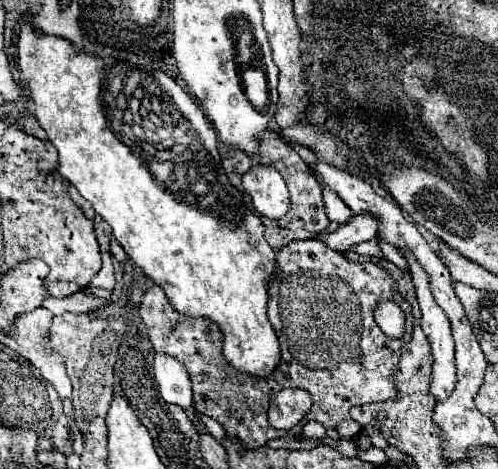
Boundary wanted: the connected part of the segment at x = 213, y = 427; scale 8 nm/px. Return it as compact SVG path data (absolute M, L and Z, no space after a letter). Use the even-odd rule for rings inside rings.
M197 413L197 416L205 424L207 431L212 434L212 436L214 436L214 438L216 438L220 444L224 445L226 432L223 426L213 418L206 415Z

